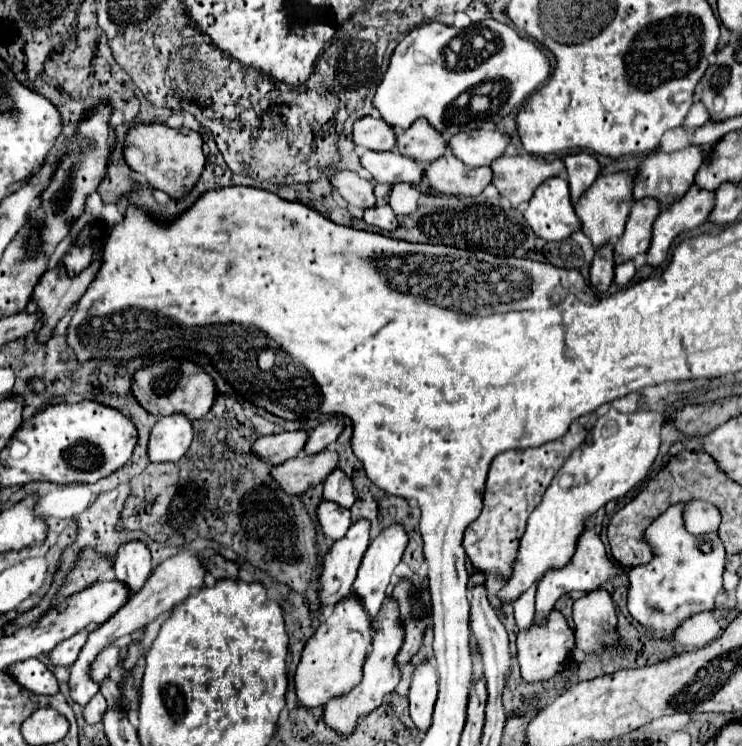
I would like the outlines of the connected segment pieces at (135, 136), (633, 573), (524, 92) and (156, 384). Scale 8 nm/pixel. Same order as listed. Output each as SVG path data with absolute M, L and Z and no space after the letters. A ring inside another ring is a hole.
M147 124L147 126L135 126L127 134L125 142L125 162L145 180L155 186L157 190L163 190L171 198L179 200L185 194L193 190L193 186L199 182L203 168L205 168L205 154L203 154L203 140L199 132L193 132L189 128L169 128L165 124Z
M683 502L673 504L649 524L643 540L651 546L653 560L629 570L629 614L645 628L665 634L673 634L673 630L691 614L711 610L715 596L723 590L721 574L725 566L725 548L719 540L719 534L707 532L695 536L687 532L683 510ZM703 542L711 544L711 552L701 552L699 546Z
M485 18L467 28L455 28L433 20L413 28L397 44L389 68L377 86L373 104L397 132L409 128L417 118L427 118L433 128L449 138L461 132L461 124L457 124L453 116L457 110L453 108L457 96L485 82L501 82L505 86L505 102L497 114L507 116L541 88L549 70L551 66L545 52L535 46L533 40L519 36L515 28L499 20Z
M169 358L169 360L159 360L155 364L141 366L133 374L131 388L133 388L133 396L137 396L137 402L147 412L153 412L153 416L185 412L191 420L205 416L205 412L209 412L217 394L215 380L199 364L187 358Z

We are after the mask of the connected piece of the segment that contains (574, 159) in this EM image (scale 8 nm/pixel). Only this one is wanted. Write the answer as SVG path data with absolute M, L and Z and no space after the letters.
M587 152L569 154L563 158L569 174L569 188L571 188L571 200L577 202L579 196L597 180L599 176L599 162L595 156Z

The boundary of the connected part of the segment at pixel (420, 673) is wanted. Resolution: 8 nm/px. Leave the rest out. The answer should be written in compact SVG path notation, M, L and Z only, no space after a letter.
M423 660L415 666L411 686L409 686L409 704L411 718L419 730L427 730L433 716L433 706L437 700L437 670L431 660Z

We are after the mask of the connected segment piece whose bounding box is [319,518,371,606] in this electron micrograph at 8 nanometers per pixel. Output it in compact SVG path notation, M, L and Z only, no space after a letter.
M365 518L353 522L347 534L341 540L337 540L325 556L319 588L323 606L337 604L341 598L351 594L351 586L357 578L361 556L369 546L369 528L371 522Z

